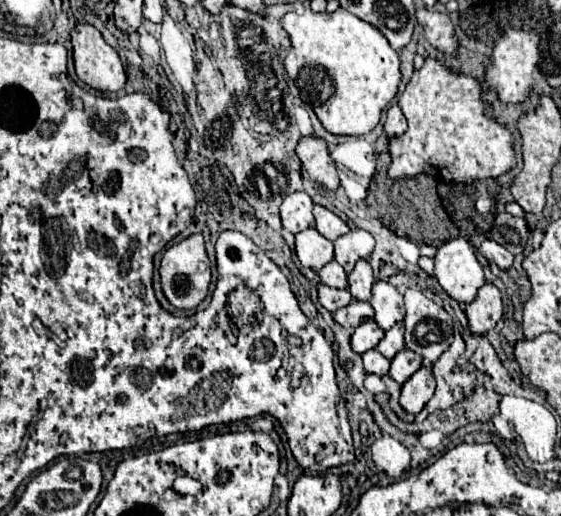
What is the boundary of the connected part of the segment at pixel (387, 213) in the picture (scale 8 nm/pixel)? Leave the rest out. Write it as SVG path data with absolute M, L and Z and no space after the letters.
M380 153L376 163L376 175L372 177L372 183L368 187L366 203L374 207L382 219L382 223L390 229L394 229L398 235L408 237L414 243L428 243L428 245L440 245L442 241L458 237L458 229L450 225L450 217L446 217L446 211L442 205L438 205L438 193L434 181L426 181L426 175L416 177L402 177L402 179L390 179L388 167L390 167L390 155Z

